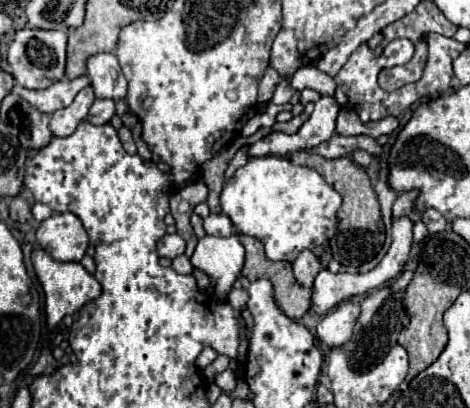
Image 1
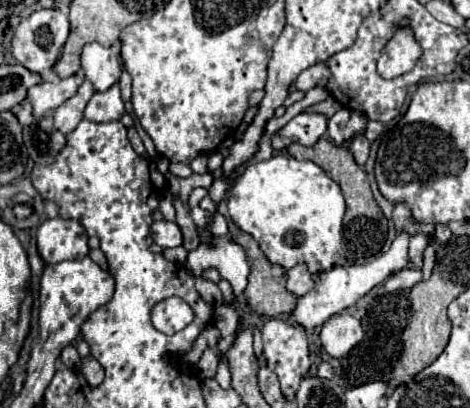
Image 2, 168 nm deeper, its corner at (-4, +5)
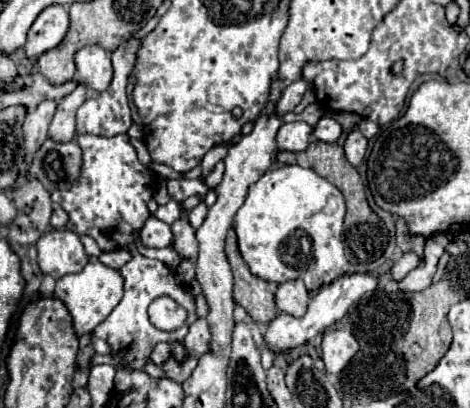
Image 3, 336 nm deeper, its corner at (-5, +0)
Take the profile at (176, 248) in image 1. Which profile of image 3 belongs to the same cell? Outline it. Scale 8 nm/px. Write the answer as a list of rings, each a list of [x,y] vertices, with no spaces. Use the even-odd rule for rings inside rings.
[[[149,217],[143,223],[139,237],[141,237],[143,245],[147,245],[147,247],[169,247],[173,243],[173,233],[171,233],[169,225],[159,221],[157,217]]]

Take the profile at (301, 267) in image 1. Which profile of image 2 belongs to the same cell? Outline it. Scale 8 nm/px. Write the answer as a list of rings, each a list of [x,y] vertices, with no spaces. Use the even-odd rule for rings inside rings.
[[[298,264],[298,266],[294,266],[294,268],[288,270],[288,284],[286,284],[286,288],[290,292],[294,292],[296,296],[308,294],[314,288],[314,278],[308,272],[306,264]]]

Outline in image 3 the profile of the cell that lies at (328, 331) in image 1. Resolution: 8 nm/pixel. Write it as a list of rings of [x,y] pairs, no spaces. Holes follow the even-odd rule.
[[[349,329],[327,331],[321,345],[321,357],[325,361],[325,371],[339,375],[351,357],[357,353],[359,343]]]

